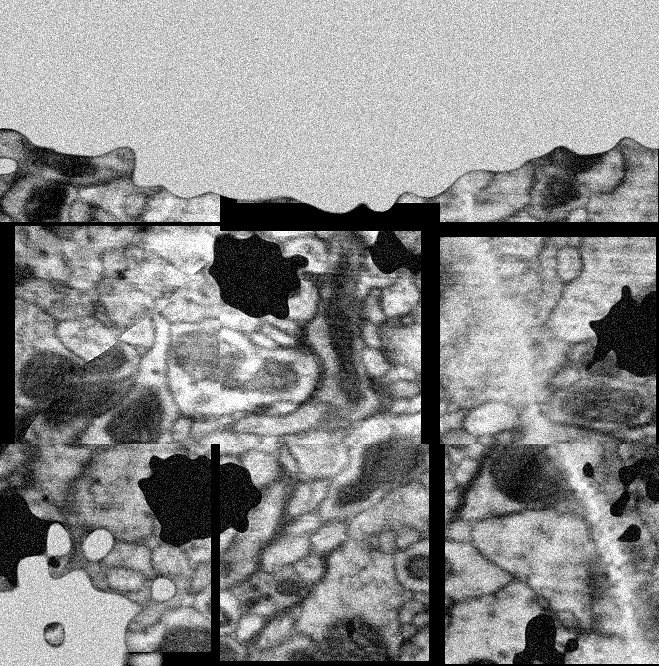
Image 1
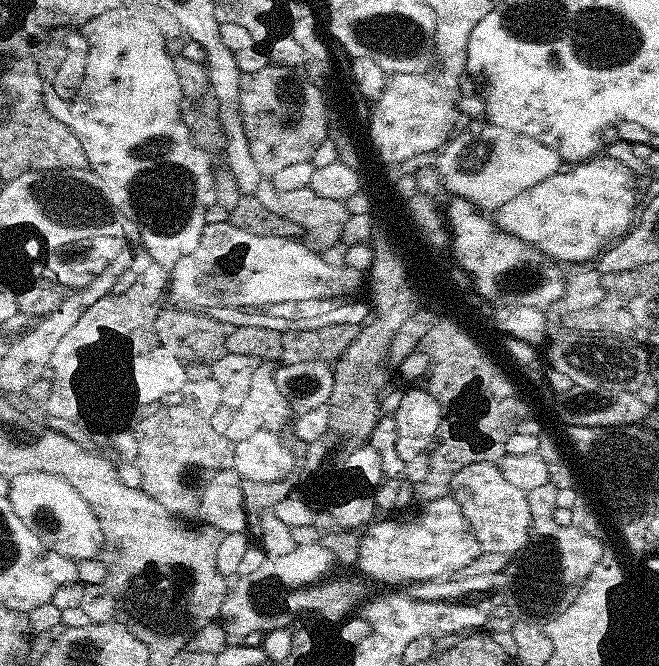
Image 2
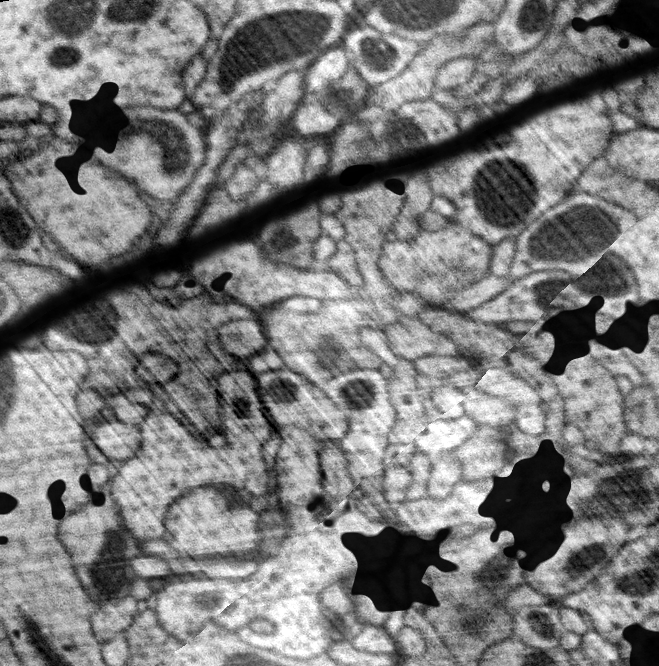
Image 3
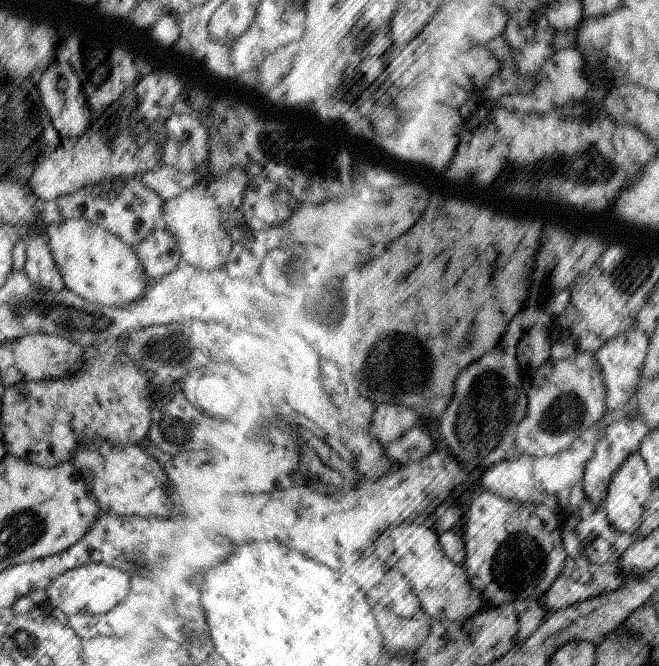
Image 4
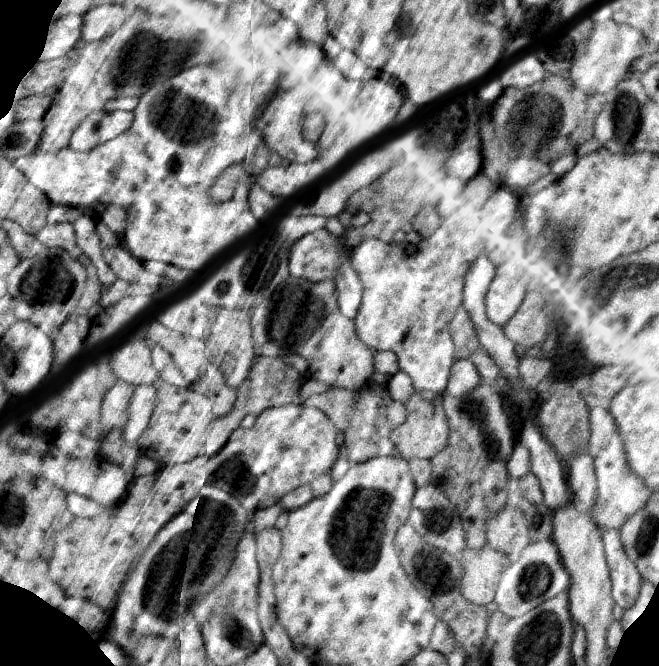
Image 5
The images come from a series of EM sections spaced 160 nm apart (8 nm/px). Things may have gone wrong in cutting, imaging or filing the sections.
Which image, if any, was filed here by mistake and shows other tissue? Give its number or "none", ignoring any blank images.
4

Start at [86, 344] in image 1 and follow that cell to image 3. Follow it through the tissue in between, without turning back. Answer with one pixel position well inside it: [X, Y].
[595, 280]

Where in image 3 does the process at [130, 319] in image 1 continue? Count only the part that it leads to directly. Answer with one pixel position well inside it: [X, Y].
[593, 403]

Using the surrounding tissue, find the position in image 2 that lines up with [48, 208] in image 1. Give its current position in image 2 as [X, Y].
[23, 386]

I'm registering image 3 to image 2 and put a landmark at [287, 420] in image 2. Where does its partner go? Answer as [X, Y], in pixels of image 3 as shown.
[370, 417]

